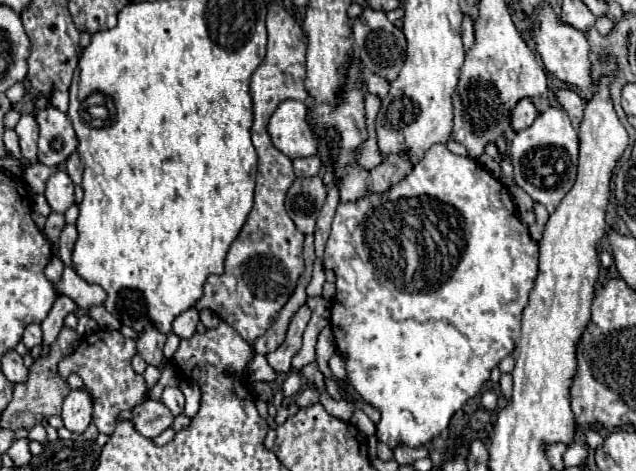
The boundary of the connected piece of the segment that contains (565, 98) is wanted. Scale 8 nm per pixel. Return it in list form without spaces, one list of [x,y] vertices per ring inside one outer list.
[[[559,87],[555,91],[555,97],[557,97],[557,103],[567,111],[573,127],[577,129],[581,119],[583,119],[583,101],[581,101],[581,97],[575,91],[567,89],[567,87]]]

